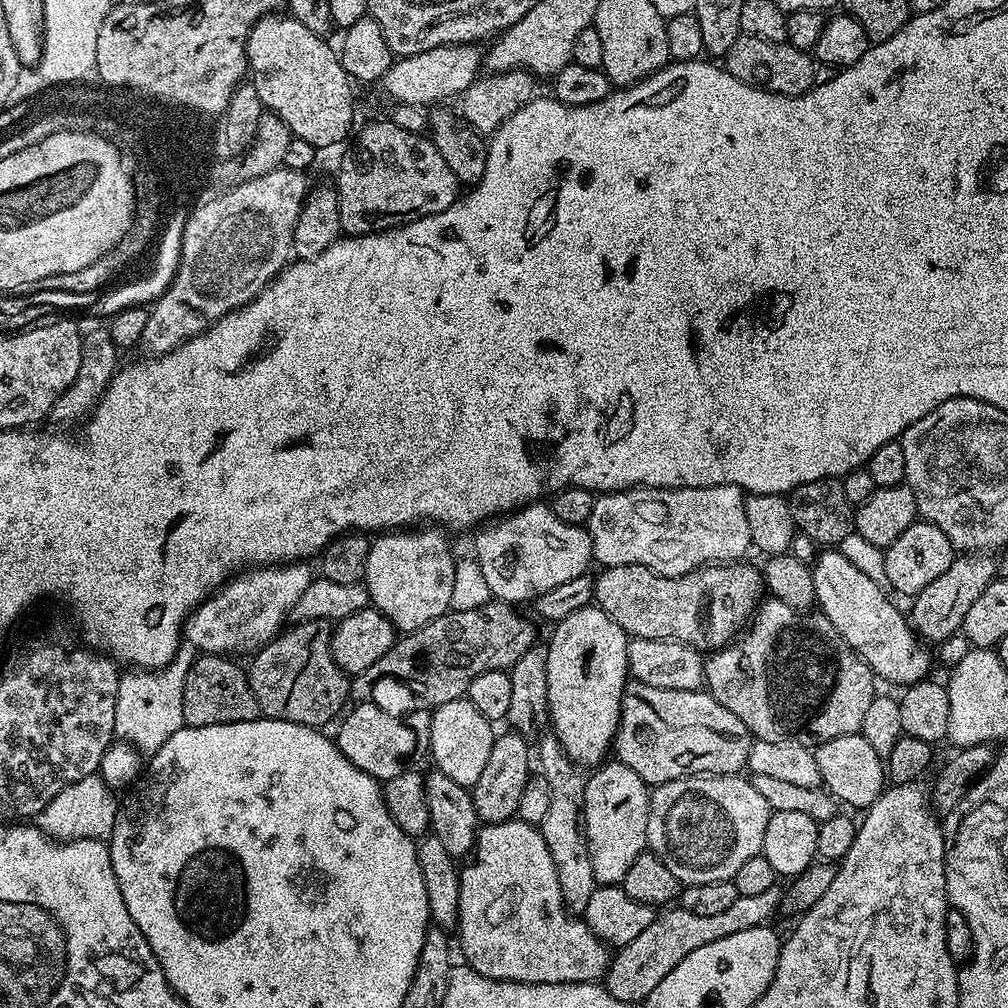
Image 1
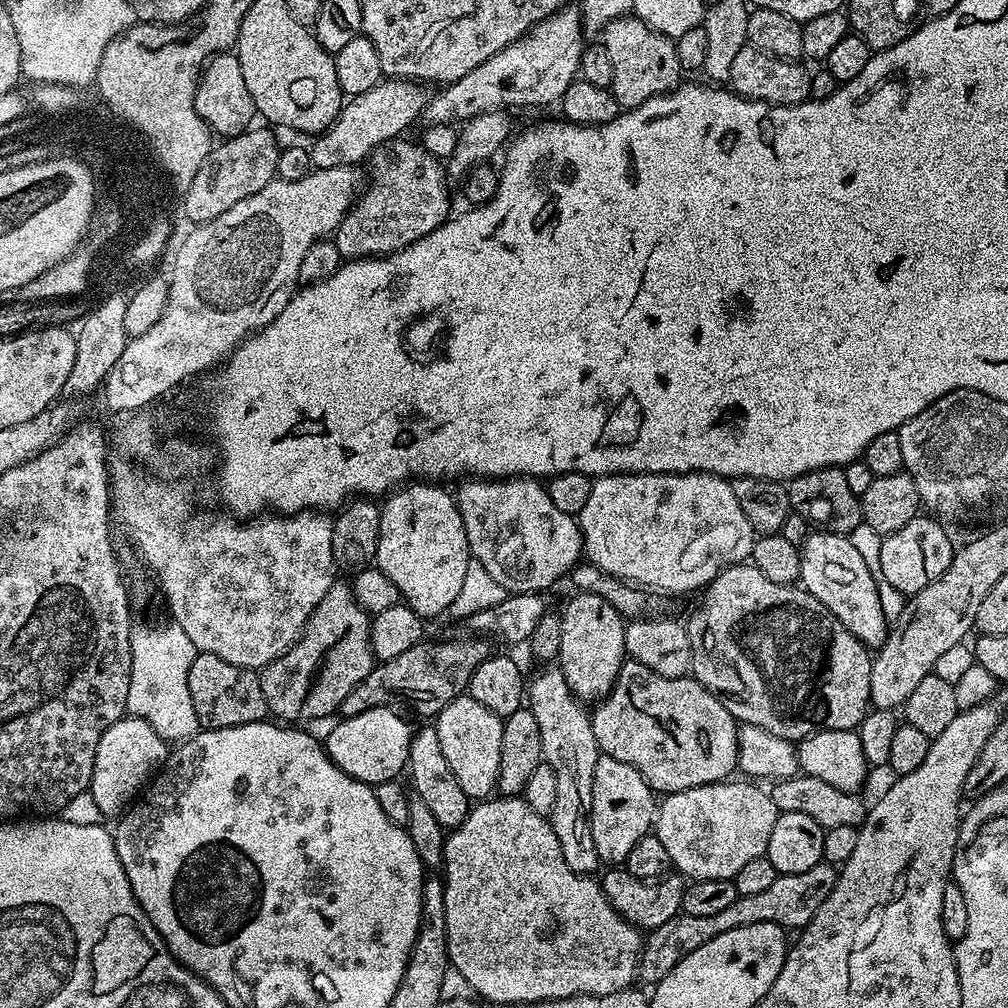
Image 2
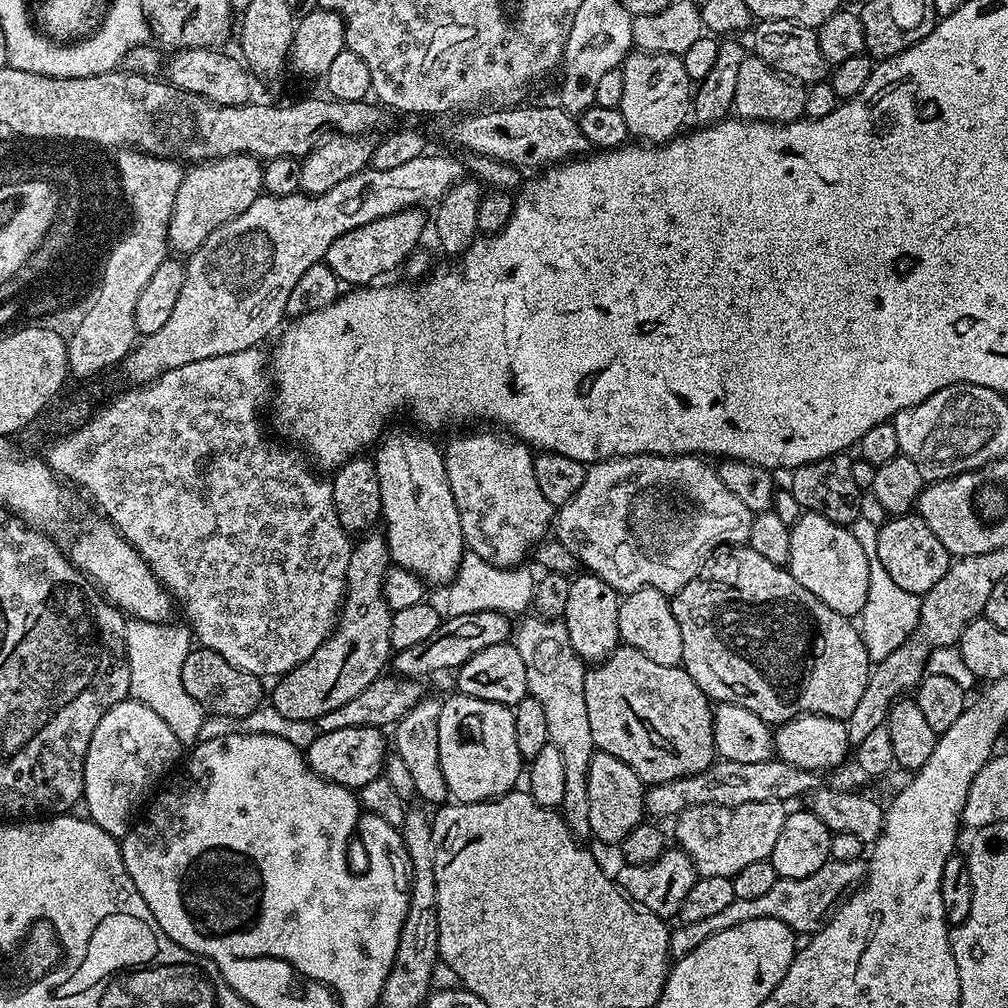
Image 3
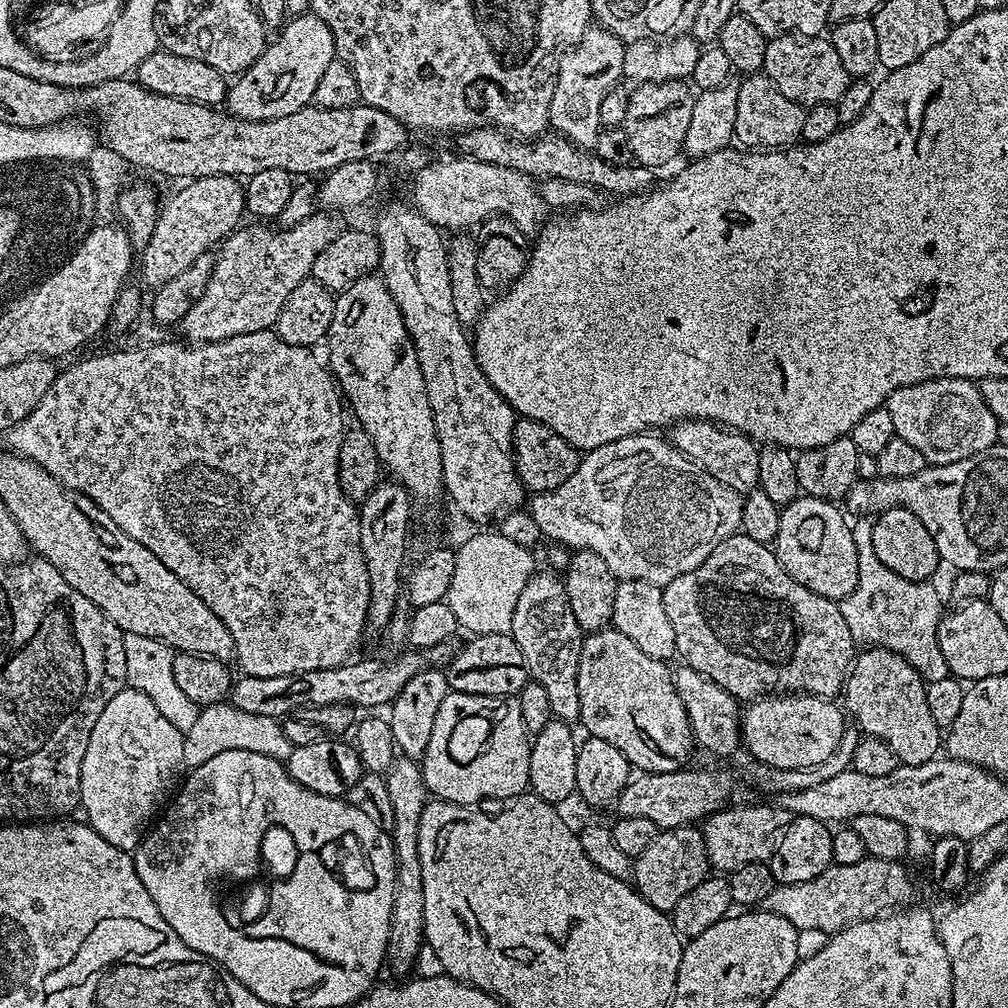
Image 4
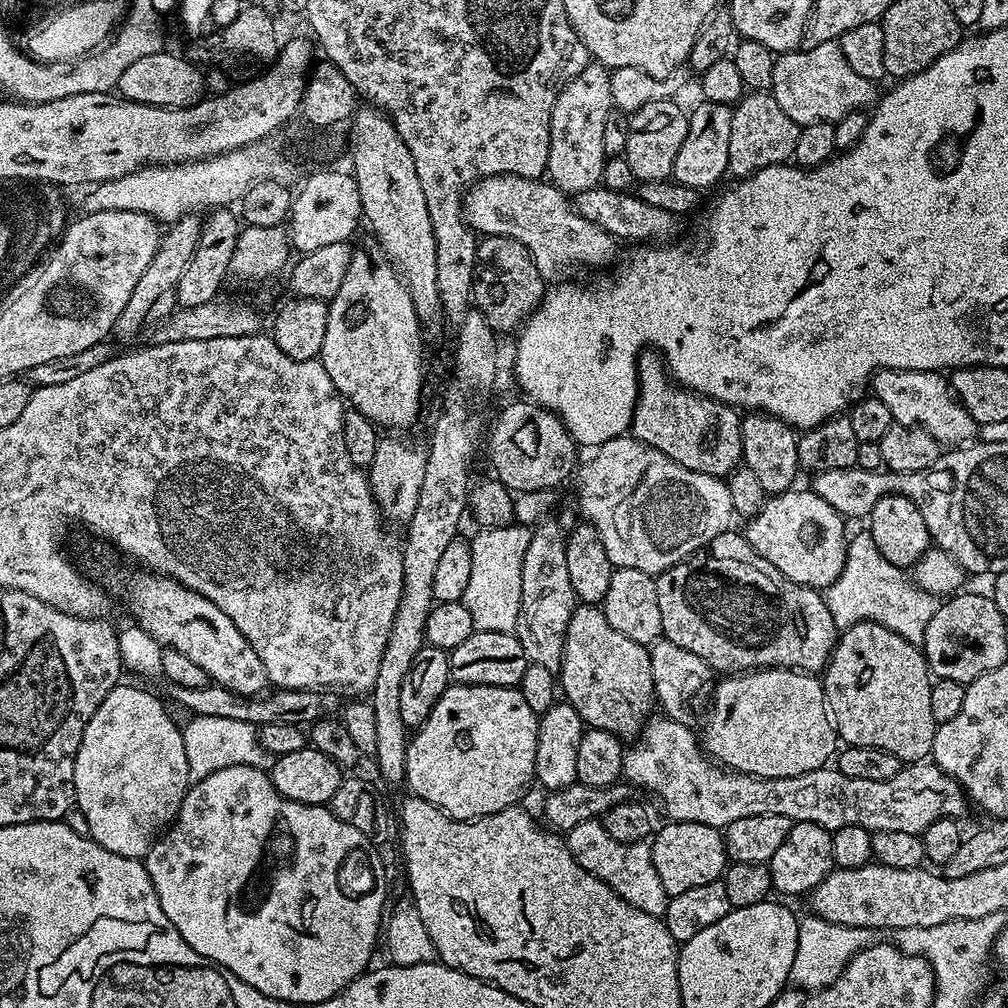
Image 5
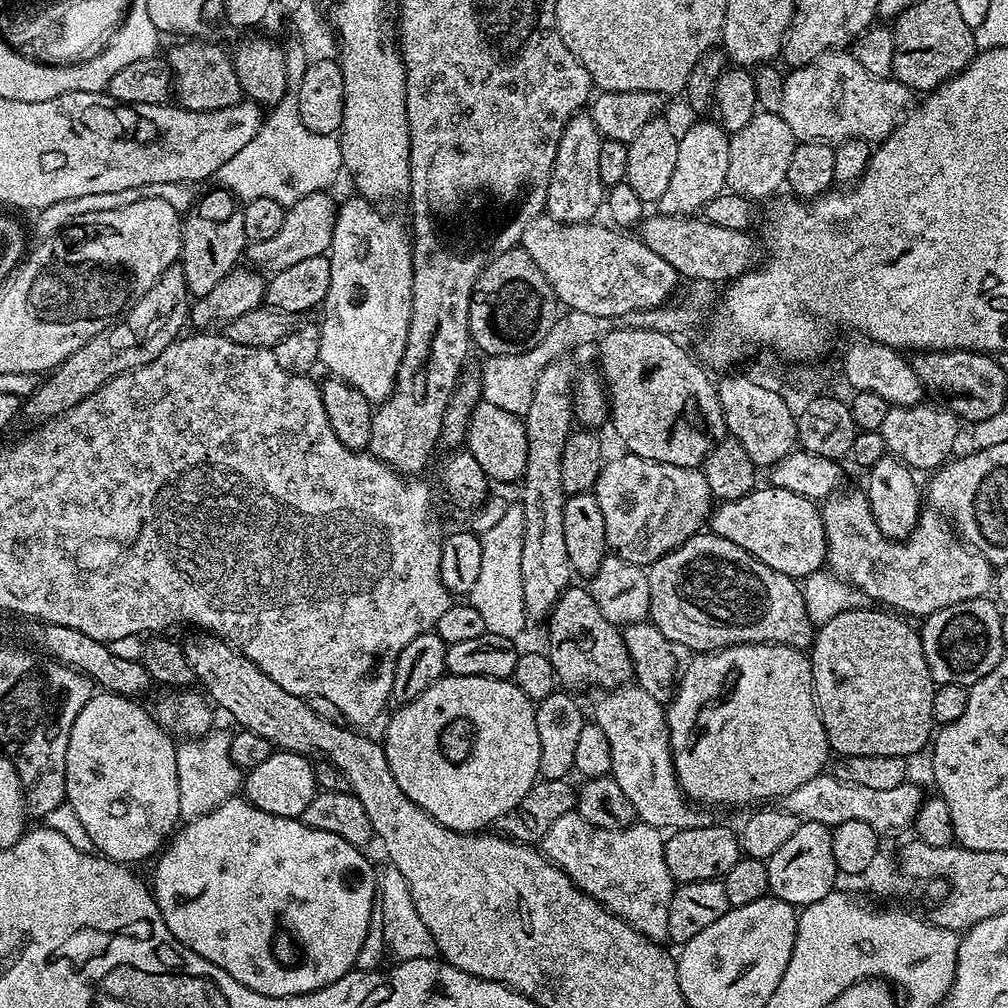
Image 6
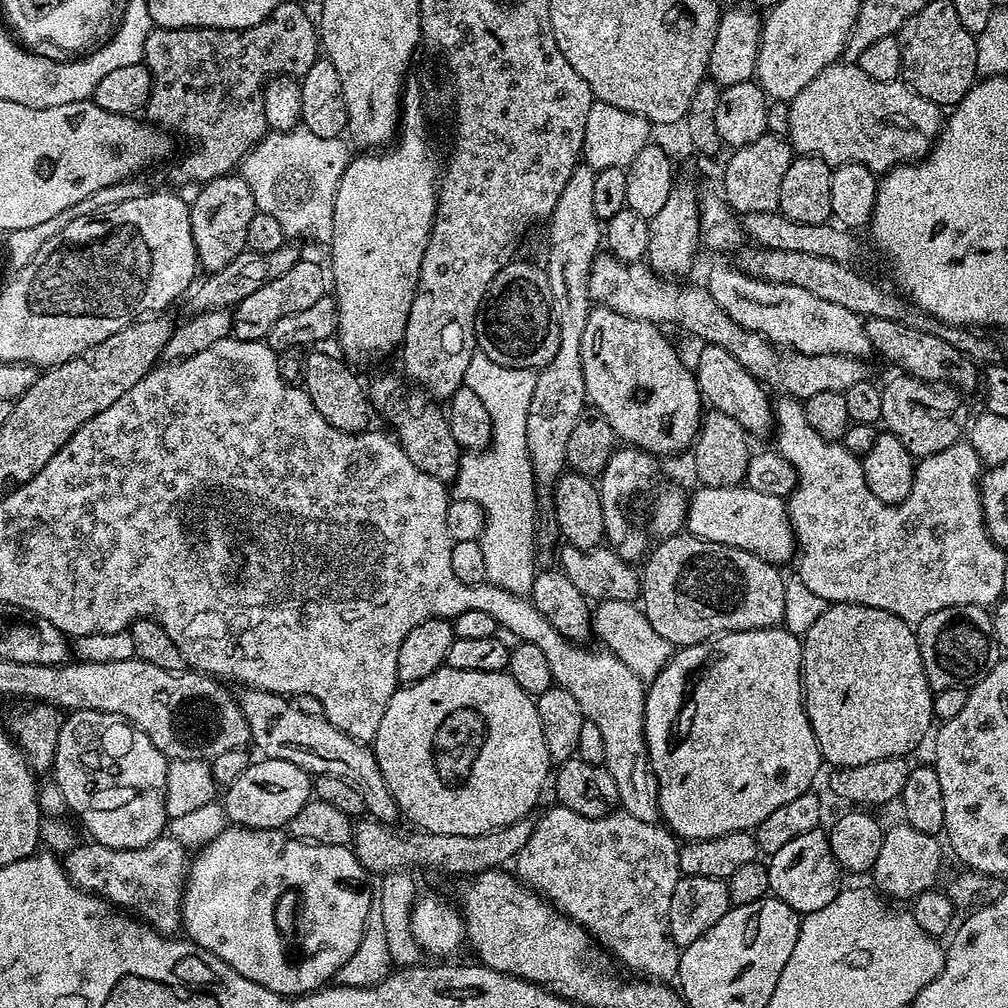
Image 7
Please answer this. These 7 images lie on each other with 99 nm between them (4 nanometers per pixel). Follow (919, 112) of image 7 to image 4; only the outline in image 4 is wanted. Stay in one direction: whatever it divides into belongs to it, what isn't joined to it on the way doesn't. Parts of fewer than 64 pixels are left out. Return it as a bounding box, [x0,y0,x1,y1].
[762,34,850,109]

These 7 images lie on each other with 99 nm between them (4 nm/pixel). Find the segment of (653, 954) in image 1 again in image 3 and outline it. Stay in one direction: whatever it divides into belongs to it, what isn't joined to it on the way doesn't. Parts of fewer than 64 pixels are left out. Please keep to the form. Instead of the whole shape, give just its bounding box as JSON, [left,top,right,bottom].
[670,858,866,958]

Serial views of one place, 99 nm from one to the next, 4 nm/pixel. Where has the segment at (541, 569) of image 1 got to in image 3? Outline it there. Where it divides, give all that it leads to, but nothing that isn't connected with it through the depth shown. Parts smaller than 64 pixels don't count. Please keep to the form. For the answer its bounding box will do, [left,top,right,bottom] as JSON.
[443,430,554,568]

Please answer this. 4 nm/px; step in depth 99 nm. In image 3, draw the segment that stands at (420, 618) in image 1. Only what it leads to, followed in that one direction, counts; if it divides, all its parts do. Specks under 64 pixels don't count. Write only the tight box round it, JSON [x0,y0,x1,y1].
[374,431,466,586]

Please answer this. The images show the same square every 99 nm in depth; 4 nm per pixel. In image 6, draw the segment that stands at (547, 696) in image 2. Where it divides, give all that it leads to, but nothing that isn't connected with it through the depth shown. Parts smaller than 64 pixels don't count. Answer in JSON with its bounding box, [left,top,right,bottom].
[522,362,574,621]

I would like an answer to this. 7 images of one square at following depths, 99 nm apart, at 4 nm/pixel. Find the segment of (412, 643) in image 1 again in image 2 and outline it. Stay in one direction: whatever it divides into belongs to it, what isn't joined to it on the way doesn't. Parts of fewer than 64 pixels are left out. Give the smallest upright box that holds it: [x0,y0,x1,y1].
[338,638,490,718]

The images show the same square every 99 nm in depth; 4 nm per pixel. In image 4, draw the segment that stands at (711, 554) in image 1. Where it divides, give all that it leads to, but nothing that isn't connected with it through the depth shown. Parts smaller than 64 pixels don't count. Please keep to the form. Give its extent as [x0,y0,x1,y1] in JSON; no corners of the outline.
[530,435,744,586]

